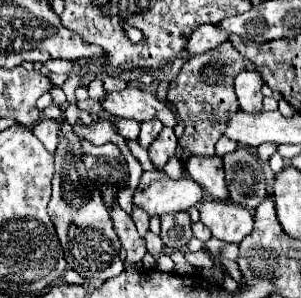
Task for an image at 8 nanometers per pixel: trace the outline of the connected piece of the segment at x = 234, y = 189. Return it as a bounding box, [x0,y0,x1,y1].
[222,148,264,210]

